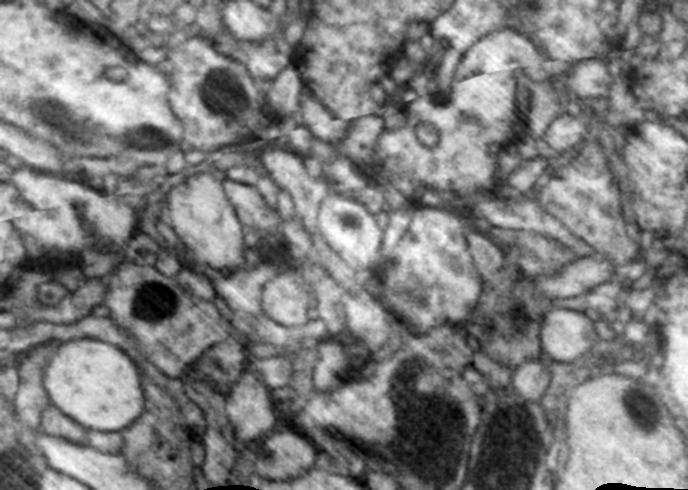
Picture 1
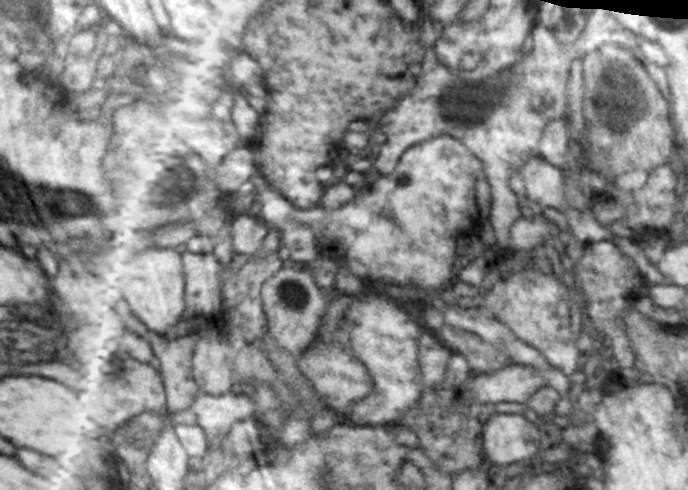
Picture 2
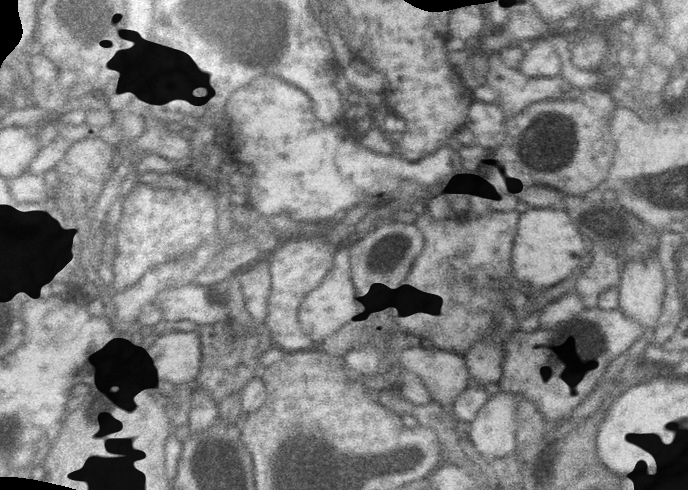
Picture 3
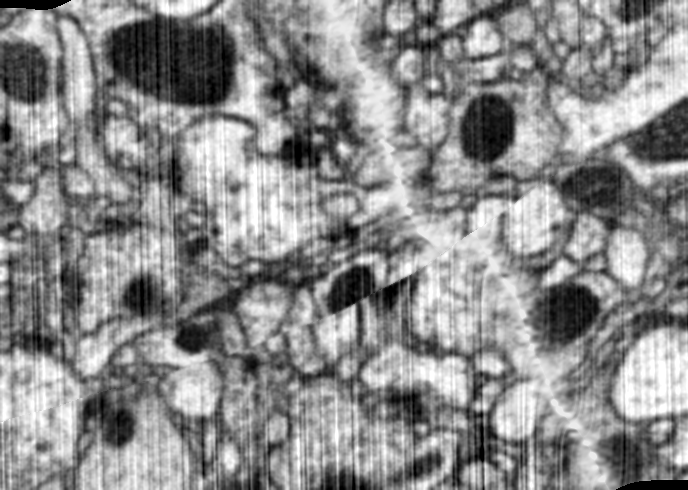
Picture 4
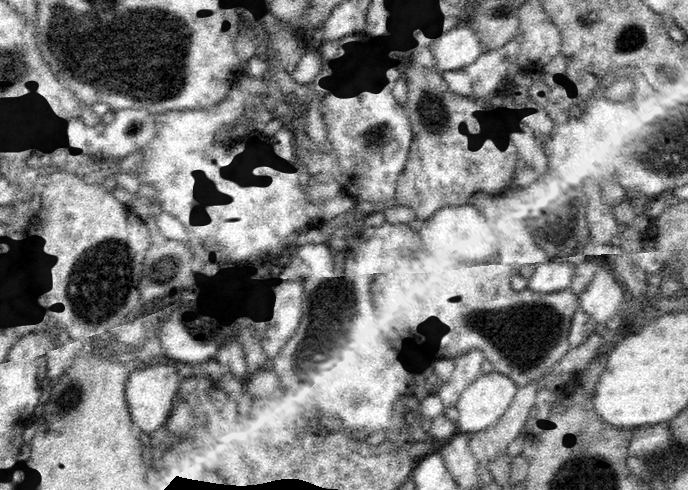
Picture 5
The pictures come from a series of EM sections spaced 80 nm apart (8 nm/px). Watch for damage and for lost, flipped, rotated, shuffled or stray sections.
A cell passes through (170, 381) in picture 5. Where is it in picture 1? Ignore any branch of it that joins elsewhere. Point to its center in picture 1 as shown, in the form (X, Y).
(566, 334)

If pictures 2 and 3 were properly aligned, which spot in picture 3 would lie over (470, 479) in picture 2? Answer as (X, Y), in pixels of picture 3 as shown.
(204, 393)

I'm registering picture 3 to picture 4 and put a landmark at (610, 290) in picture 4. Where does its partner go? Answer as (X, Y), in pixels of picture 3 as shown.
(618, 331)

